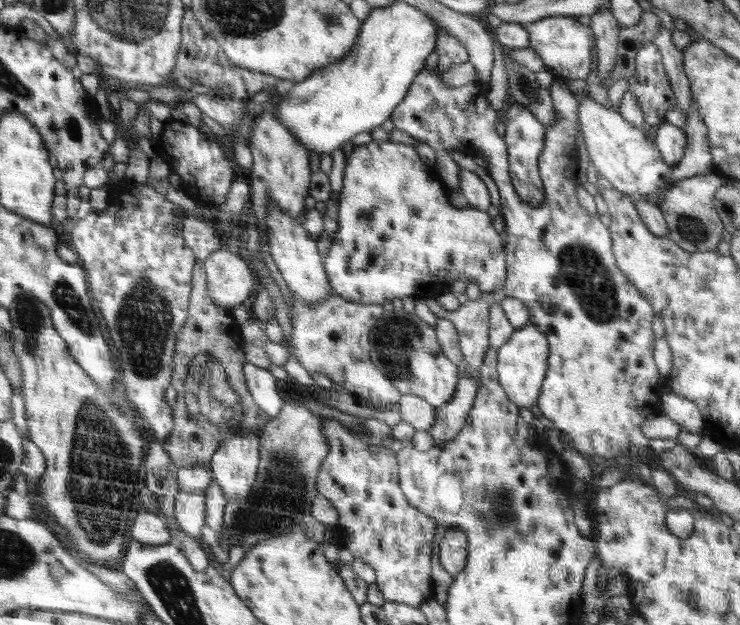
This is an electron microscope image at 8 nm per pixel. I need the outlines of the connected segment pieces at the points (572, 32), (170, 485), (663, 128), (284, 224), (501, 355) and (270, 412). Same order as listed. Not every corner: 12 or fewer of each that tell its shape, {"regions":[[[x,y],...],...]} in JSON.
{"regions":[[[572,15],[522,23],[556,79],[585,80],[596,36]],[[152,435],[143,468],[166,526],[178,527],[178,468]],[[658,126],[654,144],[662,160],[674,167],[686,152],[683,129]],[[266,205],[269,251],[307,304],[332,293],[323,256],[294,217]],[[533,325],[497,350],[497,374],[510,401],[536,404],[549,345]],[[245,362],[247,388],[272,421],[284,400],[268,369]]]}

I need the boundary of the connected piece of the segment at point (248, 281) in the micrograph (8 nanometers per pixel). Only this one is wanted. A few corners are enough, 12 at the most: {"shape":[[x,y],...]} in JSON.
{"shape":[[220,248],[203,267],[213,304],[248,305],[256,275]]}

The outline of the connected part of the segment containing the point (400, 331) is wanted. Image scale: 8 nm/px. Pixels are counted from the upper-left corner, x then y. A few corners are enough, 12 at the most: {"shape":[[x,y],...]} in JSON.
{"shape":[[386,311],[370,361],[402,395],[452,399],[458,367],[434,327]]}

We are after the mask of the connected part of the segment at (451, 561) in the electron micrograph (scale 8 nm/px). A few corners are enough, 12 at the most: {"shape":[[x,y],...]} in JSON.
{"shape":[[448,528],[438,548],[442,569],[456,577],[467,564],[468,540]]}

